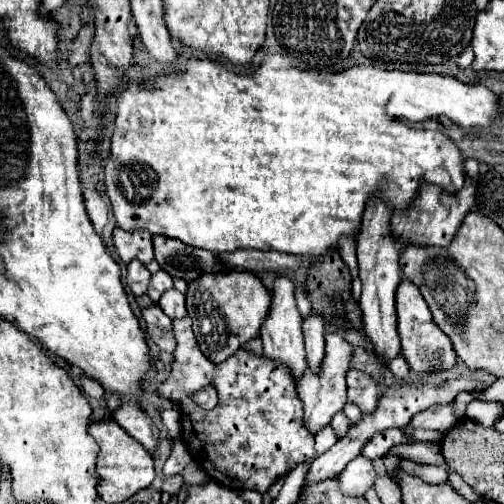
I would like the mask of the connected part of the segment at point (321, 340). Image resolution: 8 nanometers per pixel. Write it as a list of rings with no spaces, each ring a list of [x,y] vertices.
[[[309,315],[303,321],[303,333],[305,333],[305,353],[307,353],[307,365],[313,373],[321,371],[323,359],[325,359],[325,331],[323,331],[323,319]]]

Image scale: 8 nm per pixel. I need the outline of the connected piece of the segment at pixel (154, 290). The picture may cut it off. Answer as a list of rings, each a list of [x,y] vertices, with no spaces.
[[[159,271],[159,273],[155,273],[155,275],[151,277],[151,285],[149,285],[149,299],[151,299],[153,303],[157,303],[157,301],[159,301],[159,297],[161,297],[165,291],[169,291],[169,289],[173,289],[173,279],[171,279],[171,275],[169,275],[169,273]]]

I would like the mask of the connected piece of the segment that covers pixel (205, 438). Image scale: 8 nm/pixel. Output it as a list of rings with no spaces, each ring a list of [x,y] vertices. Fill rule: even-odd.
[[[189,317],[173,321],[173,331],[177,337],[173,371],[159,387],[159,393],[181,403],[181,439],[189,445],[195,463],[213,481],[237,491],[247,487],[263,493],[279,475],[315,457],[313,437],[303,429],[299,395],[295,385],[291,385],[291,377],[279,365],[271,365],[261,355],[239,349],[239,353],[215,367],[203,357]],[[207,383],[213,383],[219,393],[219,403],[213,411],[201,409],[191,399],[191,393]]]

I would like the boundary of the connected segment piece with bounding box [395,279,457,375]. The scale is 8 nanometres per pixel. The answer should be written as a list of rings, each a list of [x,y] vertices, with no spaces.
[[[403,279],[401,285],[397,287],[397,321],[399,321],[399,337],[401,337],[401,347],[403,347],[403,357],[407,359],[409,367],[413,373],[423,375],[431,371],[441,371],[441,369],[453,369],[457,365],[457,355],[453,351],[453,345],[447,335],[435,325],[431,311],[421,297],[417,285],[411,281]]]

